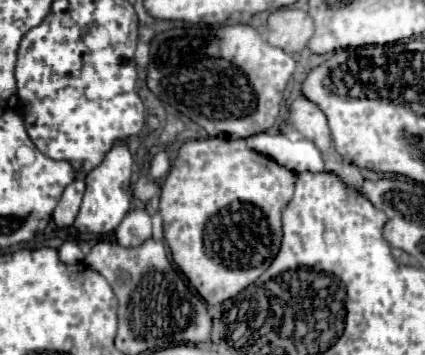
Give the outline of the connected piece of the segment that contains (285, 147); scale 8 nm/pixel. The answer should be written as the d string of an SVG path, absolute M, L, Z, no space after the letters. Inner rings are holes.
M258 133L246 139L248 147L268 155L270 159L274 159L276 163L288 167L294 173L304 173L304 171L324 171L324 159L322 153L318 151L318 147L308 141L308 139L300 139L300 141L292 141L286 135L268 135L268 133Z

